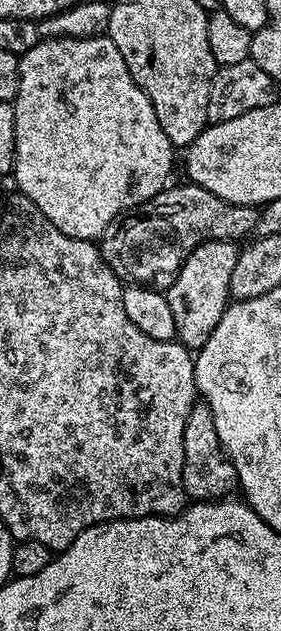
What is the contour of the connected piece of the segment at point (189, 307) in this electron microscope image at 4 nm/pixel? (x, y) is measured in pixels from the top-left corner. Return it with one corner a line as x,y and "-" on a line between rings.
212,240
196,247
186,256
182,266
173,275
170,290
165,291
168,304
172,308
172,317
176,320
177,341
187,350
197,352
212,336
220,316
224,316
230,297
232,268
236,268
239,247
224,240

